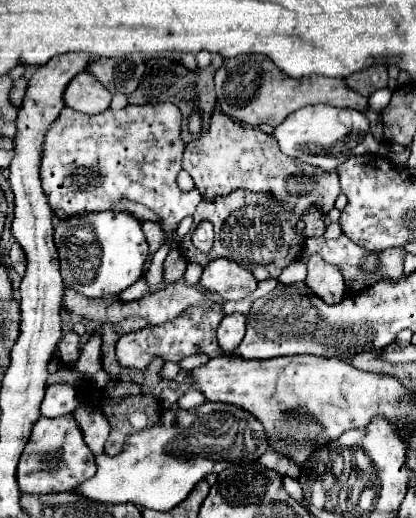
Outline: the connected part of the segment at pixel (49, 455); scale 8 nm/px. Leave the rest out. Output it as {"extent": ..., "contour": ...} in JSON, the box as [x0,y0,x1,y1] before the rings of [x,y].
{"extent":[18,413,96,493],"contour":[[[74,413],[66,417],[40,417],[32,427],[30,441],[24,447],[24,453],[18,463],[18,485],[22,493],[60,493],[74,491],[86,479],[94,477],[96,463],[90,453],[84,437],[78,429],[78,421],[74,421]]]}

